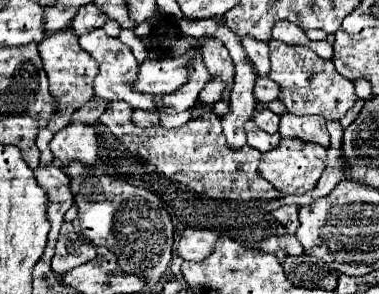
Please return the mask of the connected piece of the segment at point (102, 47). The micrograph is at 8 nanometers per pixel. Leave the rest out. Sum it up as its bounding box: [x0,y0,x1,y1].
[79,29,157,113]

